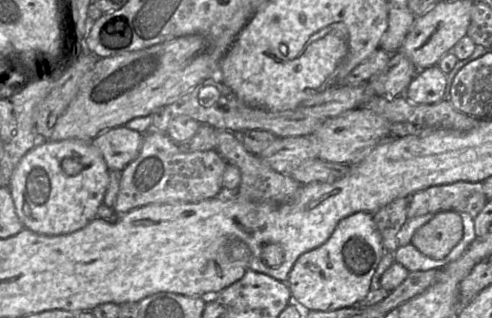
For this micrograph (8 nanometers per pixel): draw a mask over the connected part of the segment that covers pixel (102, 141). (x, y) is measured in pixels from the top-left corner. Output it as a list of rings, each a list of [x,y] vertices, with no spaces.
[[[120,126],[100,133],[90,142],[101,152],[109,170],[122,171],[139,155],[143,134]]]

